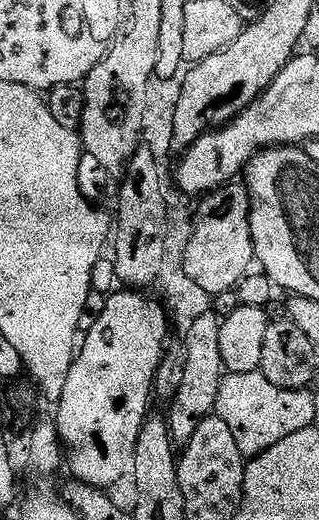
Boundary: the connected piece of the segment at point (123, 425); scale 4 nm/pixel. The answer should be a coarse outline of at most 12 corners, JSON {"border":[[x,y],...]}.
{"border":[[140,291],[103,298],[54,416],[71,476],[129,476],[170,337]]}

